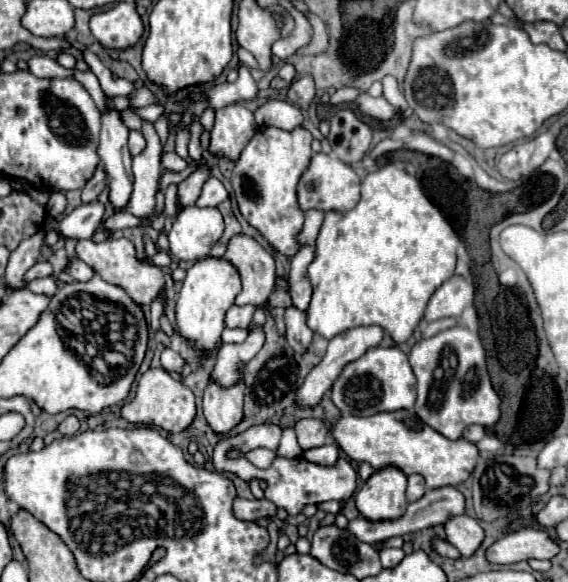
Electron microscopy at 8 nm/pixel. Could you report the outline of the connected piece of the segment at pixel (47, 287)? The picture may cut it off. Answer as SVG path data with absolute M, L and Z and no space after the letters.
M47 276L47 278L37 278L37 280L29 282L27 288L29 288L31 292L35 292L35 294L45 294L45 296L53 296L53 294L57 292L57 284L55 284L55 280L53 280L51 276Z

